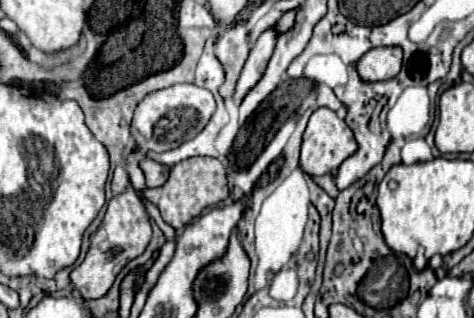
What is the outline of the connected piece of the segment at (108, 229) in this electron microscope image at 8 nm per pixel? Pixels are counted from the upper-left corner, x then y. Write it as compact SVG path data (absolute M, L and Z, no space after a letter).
M126 188L126 192L114 196L108 202L108 210L104 214L104 220L100 222L98 230L90 236L90 248L88 248L84 262L72 270L70 282L72 282L74 290L82 296L84 302L98 300L98 298L106 296L106 292L114 284L120 270L130 260L138 258L146 250L146 246L150 244L150 238L152 238L152 226L150 226L146 206L144 206L142 198L132 188Z

